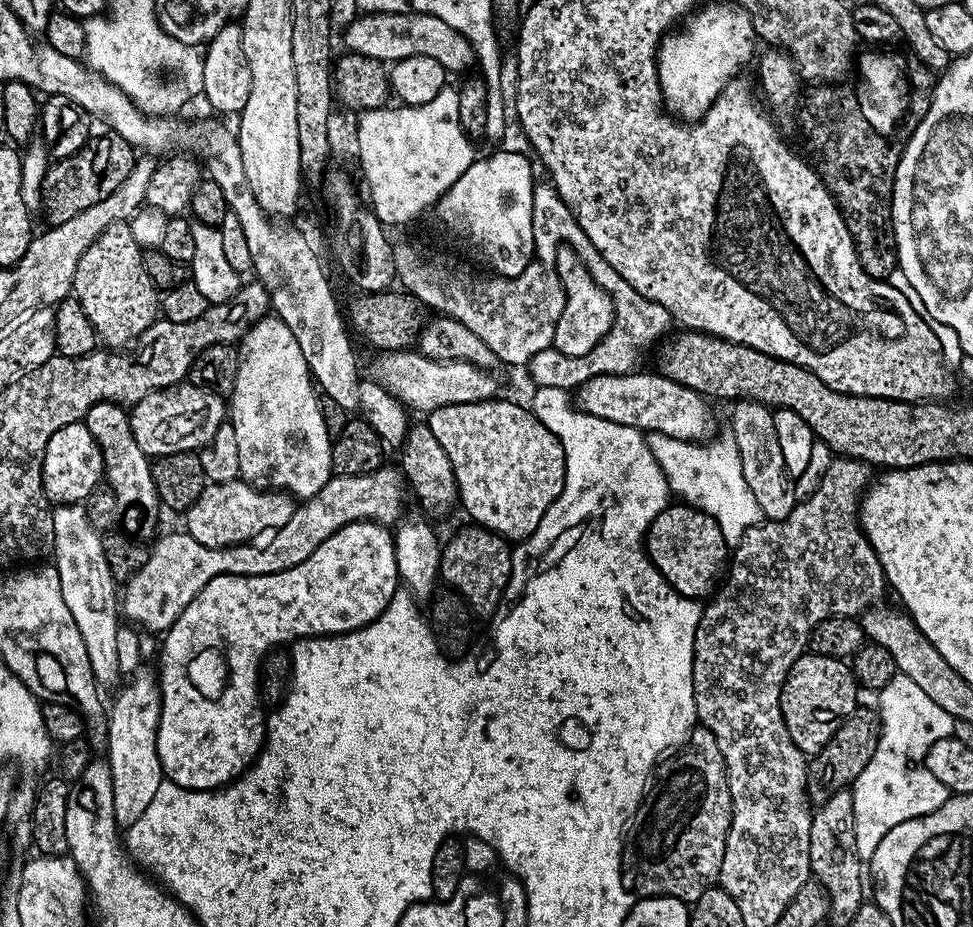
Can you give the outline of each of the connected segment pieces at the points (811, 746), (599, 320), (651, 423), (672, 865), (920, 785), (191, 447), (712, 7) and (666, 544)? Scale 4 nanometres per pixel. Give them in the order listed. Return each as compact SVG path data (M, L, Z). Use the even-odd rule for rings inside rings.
M805 654L794 662L780 695L782 718L790 738L806 754L822 750L826 742L844 725L845 718L858 707L858 685L845 661Z
M557 247L555 270L563 287L564 304L561 306L551 347L567 356L588 354L611 328L613 318L611 298L595 284L593 277L583 266L583 262L569 247Z
M640 371L592 377L580 385L574 396L575 403L581 412L594 414L594 418L606 418L606 422L618 422L645 434L657 432L679 440L704 442L715 433L712 431L716 428L716 420L708 409L709 401L699 392L676 384L655 371Z
M693 731L683 747L669 755L655 769L654 779L644 799L639 801L636 815L631 817L626 843L622 848L622 860L631 887L637 893L640 891L641 897L673 896L685 902L694 902L707 888L719 881L722 854L726 854L726 838L731 821L732 799L722 750L711 732Z
M899 674L892 676L884 688L879 689L880 737L874 750L874 758L866 762L866 770L858 774L850 791L854 798L854 830L856 831L856 849L861 861L871 861L878 842L902 822L918 818L938 810L950 795L946 786L930 774L924 764L930 746L939 740L952 736L956 725L950 714L933 702L919 686Z
M181 382L169 388L146 394L146 398L142 398L130 408L130 430L134 430L134 442L138 442L138 446L142 446L142 450L149 458L179 452L196 452L201 446L212 441L214 434L218 434L218 426L222 426L225 422L225 397L215 392L208 392L191 382Z
M739 3L708 4L697 7L687 17L685 32L665 35L656 49L656 73L660 75L662 103L673 117L695 122L710 110L728 81L752 56L752 40L757 39L752 19Z
M683 502L669 503L658 518L650 522L644 535L644 551L675 592L693 598L711 597L730 564L730 549L722 538L718 522L702 509Z

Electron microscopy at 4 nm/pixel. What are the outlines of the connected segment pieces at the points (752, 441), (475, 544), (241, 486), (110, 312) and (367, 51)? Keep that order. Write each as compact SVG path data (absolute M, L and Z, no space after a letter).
M737 400L731 405L732 408L732 428L730 435L738 446L738 458L742 458L742 475L746 478L746 486L750 486L750 491L754 493L754 498L760 507L760 514L764 520L781 520L794 510L798 502L796 495L792 492L792 484L786 470L786 462L782 458L782 449L778 443L778 433L774 430L773 409L767 404L757 404L755 400Z
M469 523L469 528L460 528L447 541L443 541L440 549L440 575L449 589L460 593L464 603L468 605L473 617L495 617L496 610L502 604L508 591L510 574L512 573L513 545L505 537L496 532L480 527L477 523Z
M243 478L225 484L208 482L205 483L202 494L198 494L196 501L188 508L186 531L189 536L202 542L202 546L231 548L233 544L255 541L286 526L297 507L297 501L289 493L283 490L261 490Z
M131 223L111 224L78 258L72 292L86 310L97 337L112 350L123 349L127 340L135 341L158 319L158 290L150 282L150 274L146 274L144 252L134 242Z
M421 12L361 13L348 26L344 34L346 48L351 52L393 64L402 58L434 58L443 68L456 74L475 65L472 44L440 18Z

